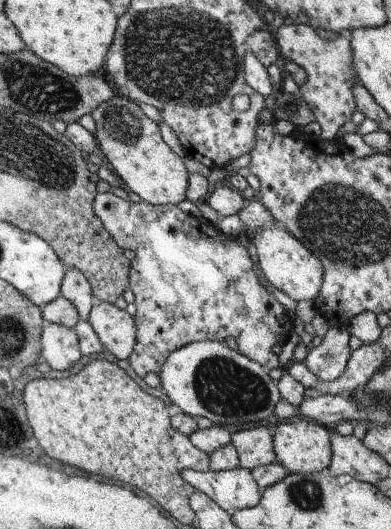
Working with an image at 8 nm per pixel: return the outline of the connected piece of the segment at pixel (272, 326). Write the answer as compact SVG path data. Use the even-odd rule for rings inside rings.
M109 191L97 193L92 206L95 215L103 222L104 229L113 236L119 247L135 253L130 262L129 281L135 296L131 311L138 330L128 362L139 377L144 378L149 373L158 374L169 355L184 345L203 340L225 343L228 337L236 340L239 352L259 363L267 372L280 367L273 347L277 343L282 344L292 333L293 317L261 285L250 264L247 249L241 248L235 240L226 239L203 216L198 218L189 215L177 204L158 206L143 201L133 202Z

